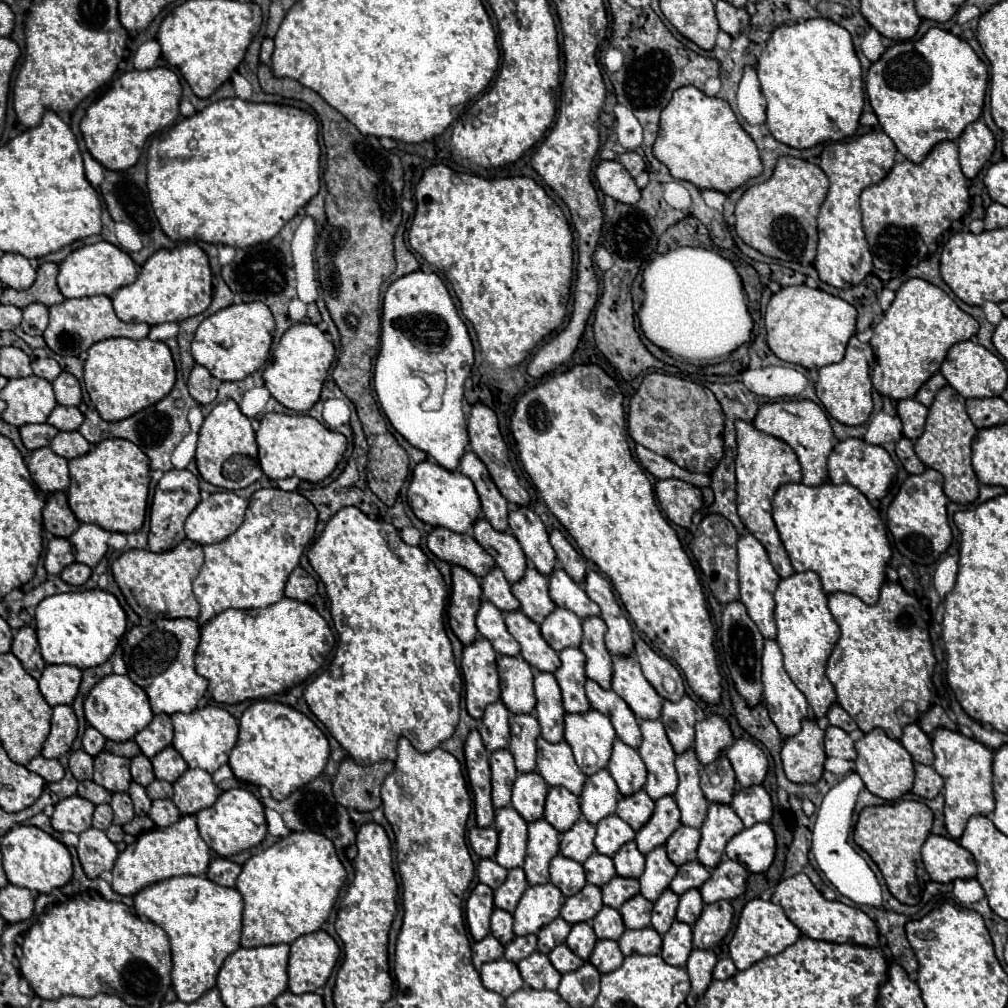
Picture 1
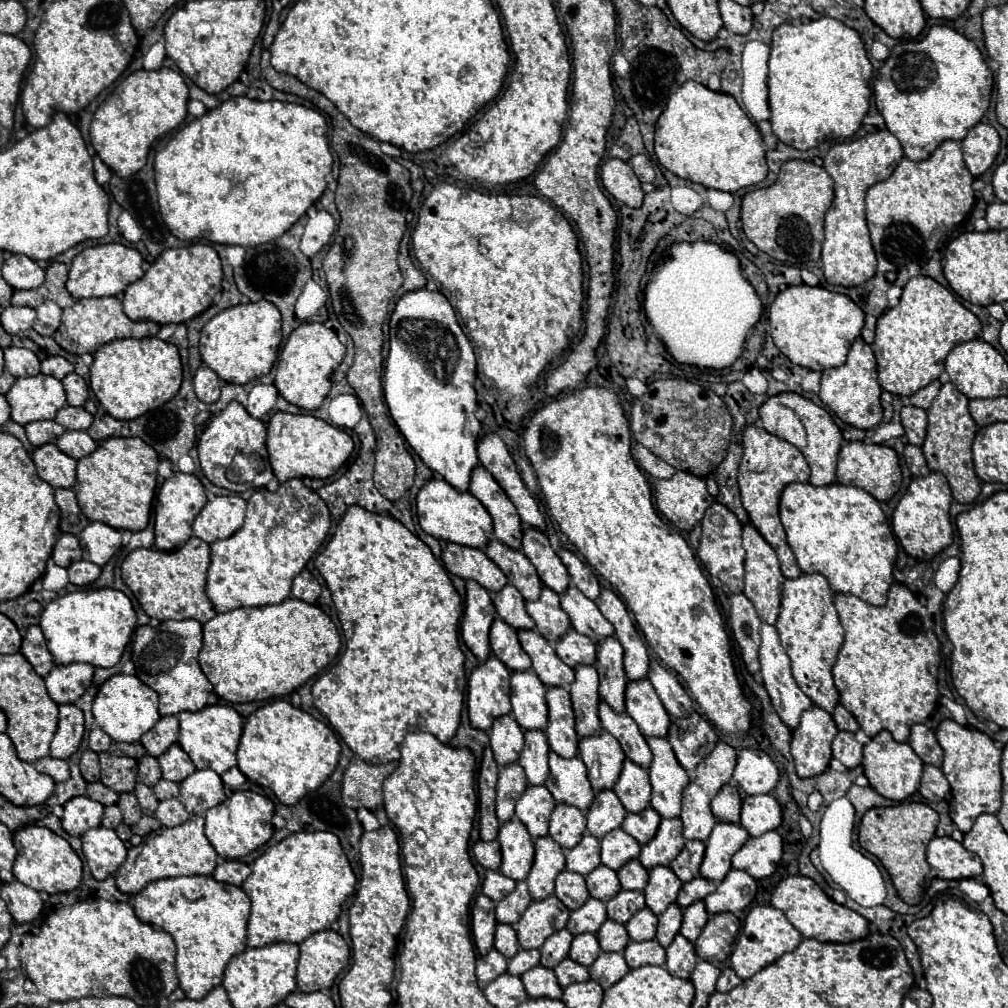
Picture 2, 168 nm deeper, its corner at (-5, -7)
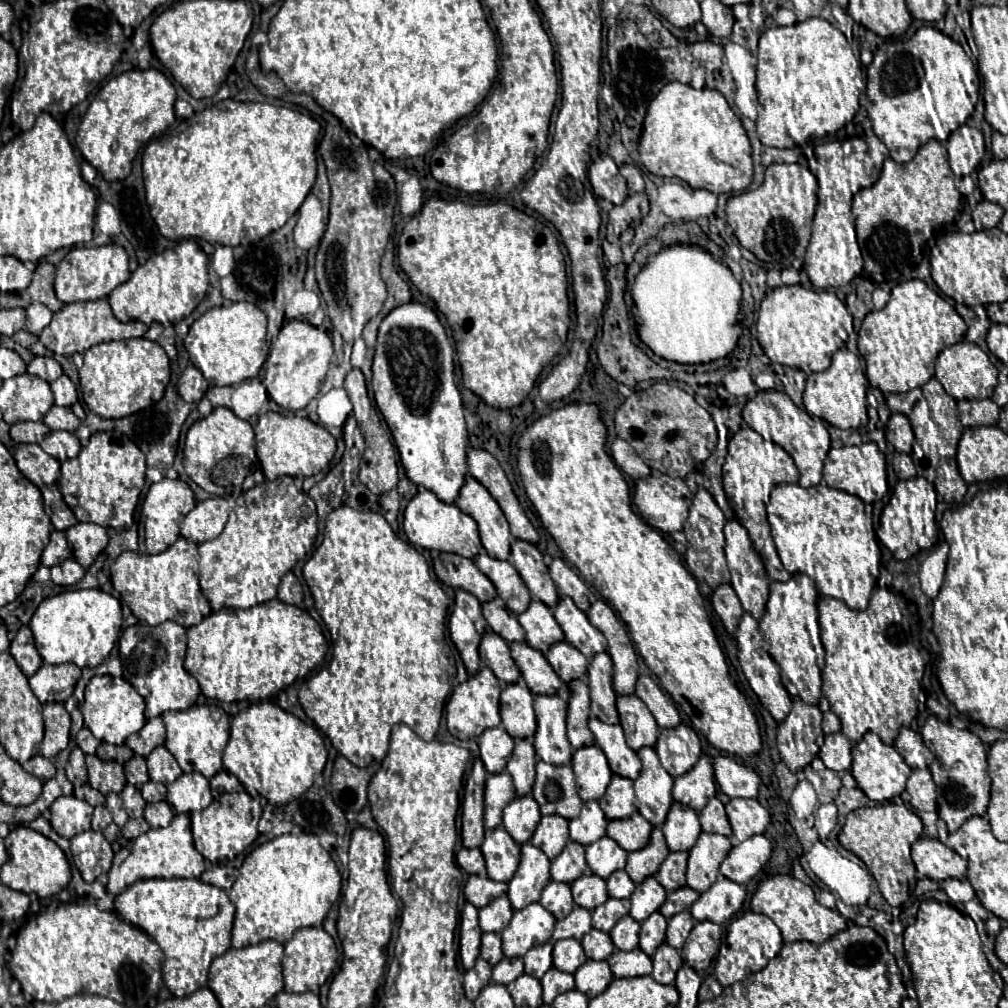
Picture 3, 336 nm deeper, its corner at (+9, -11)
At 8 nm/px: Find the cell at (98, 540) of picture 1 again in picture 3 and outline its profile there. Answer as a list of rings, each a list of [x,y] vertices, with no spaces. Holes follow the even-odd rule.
[[[79,522],[67,530],[67,540],[69,540],[69,546],[71,546],[77,562],[81,562],[81,566],[89,568],[93,564],[93,560],[105,550],[109,536],[107,536],[107,530],[99,524]]]

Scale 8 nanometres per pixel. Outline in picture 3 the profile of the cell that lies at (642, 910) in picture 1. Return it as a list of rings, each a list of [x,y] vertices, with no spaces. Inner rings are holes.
[[[625,916],[613,926],[609,936],[617,950],[629,952],[629,950],[637,948],[637,944],[639,944],[639,922],[633,920],[631,916]]]

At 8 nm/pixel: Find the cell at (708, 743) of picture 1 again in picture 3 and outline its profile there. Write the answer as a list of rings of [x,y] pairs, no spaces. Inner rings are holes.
[[[701,756],[699,762],[683,776],[675,778],[673,800],[689,806],[695,812],[701,812],[709,798],[715,796],[715,780],[713,766],[707,756]]]

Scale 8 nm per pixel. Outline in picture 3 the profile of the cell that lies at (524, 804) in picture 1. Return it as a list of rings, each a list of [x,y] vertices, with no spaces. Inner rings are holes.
[[[533,796],[515,798],[503,810],[503,826],[519,846],[531,840],[533,830],[537,828],[539,820],[541,820],[541,812]]]

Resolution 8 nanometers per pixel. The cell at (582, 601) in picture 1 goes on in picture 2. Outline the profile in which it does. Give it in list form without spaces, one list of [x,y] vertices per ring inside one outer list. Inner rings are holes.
[[[569,584],[561,594],[561,608],[567,612],[571,626],[581,634],[599,640],[613,632],[611,622],[599,612],[595,602],[589,600],[575,584]]]

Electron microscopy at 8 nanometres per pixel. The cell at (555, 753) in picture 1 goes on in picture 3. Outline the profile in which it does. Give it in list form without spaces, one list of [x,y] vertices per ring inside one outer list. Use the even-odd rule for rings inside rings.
[[[537,762],[533,798],[537,800],[543,816],[559,814],[567,820],[577,818],[583,806],[583,800],[577,794],[571,766],[553,766],[547,762]]]

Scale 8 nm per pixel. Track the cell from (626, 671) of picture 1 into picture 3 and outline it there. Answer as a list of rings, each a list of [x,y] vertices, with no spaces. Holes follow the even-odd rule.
[[[619,696],[617,710],[621,716],[621,726],[625,730],[627,746],[635,752],[643,746],[653,748],[659,736],[659,726],[649,708],[637,696]]]

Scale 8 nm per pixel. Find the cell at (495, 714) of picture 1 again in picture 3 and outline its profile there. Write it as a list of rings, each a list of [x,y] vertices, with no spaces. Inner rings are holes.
[[[489,728],[477,738],[481,760],[489,774],[499,774],[505,770],[507,760],[513,752],[513,738],[501,728]]]

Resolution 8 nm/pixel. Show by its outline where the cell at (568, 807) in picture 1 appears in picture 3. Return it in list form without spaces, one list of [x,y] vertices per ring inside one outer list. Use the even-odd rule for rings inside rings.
[[[543,816],[531,838],[531,844],[543,850],[549,860],[561,854],[567,842],[569,842],[569,822],[561,816]]]

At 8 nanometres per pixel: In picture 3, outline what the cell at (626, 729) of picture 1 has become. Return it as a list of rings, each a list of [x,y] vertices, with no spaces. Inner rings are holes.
[[[597,718],[589,720],[589,730],[595,736],[595,744],[601,748],[601,752],[609,760],[609,768],[613,774],[635,780],[641,772],[641,760],[633,750],[629,750],[621,726],[609,726],[603,724]]]

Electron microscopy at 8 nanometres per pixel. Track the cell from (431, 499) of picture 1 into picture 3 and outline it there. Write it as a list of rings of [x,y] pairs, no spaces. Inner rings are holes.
[[[421,490],[409,502],[409,506],[405,510],[405,535],[413,546],[419,546],[425,550],[451,552],[451,554],[459,554],[463,558],[475,558],[483,550],[475,520],[471,516],[463,514],[455,504],[441,502],[429,490]]]

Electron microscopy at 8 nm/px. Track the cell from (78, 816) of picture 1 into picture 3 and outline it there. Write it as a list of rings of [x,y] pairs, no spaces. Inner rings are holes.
[[[61,796],[49,810],[51,826],[63,838],[73,838],[75,834],[91,828],[93,806],[89,806],[85,800],[79,800],[75,796]]]

